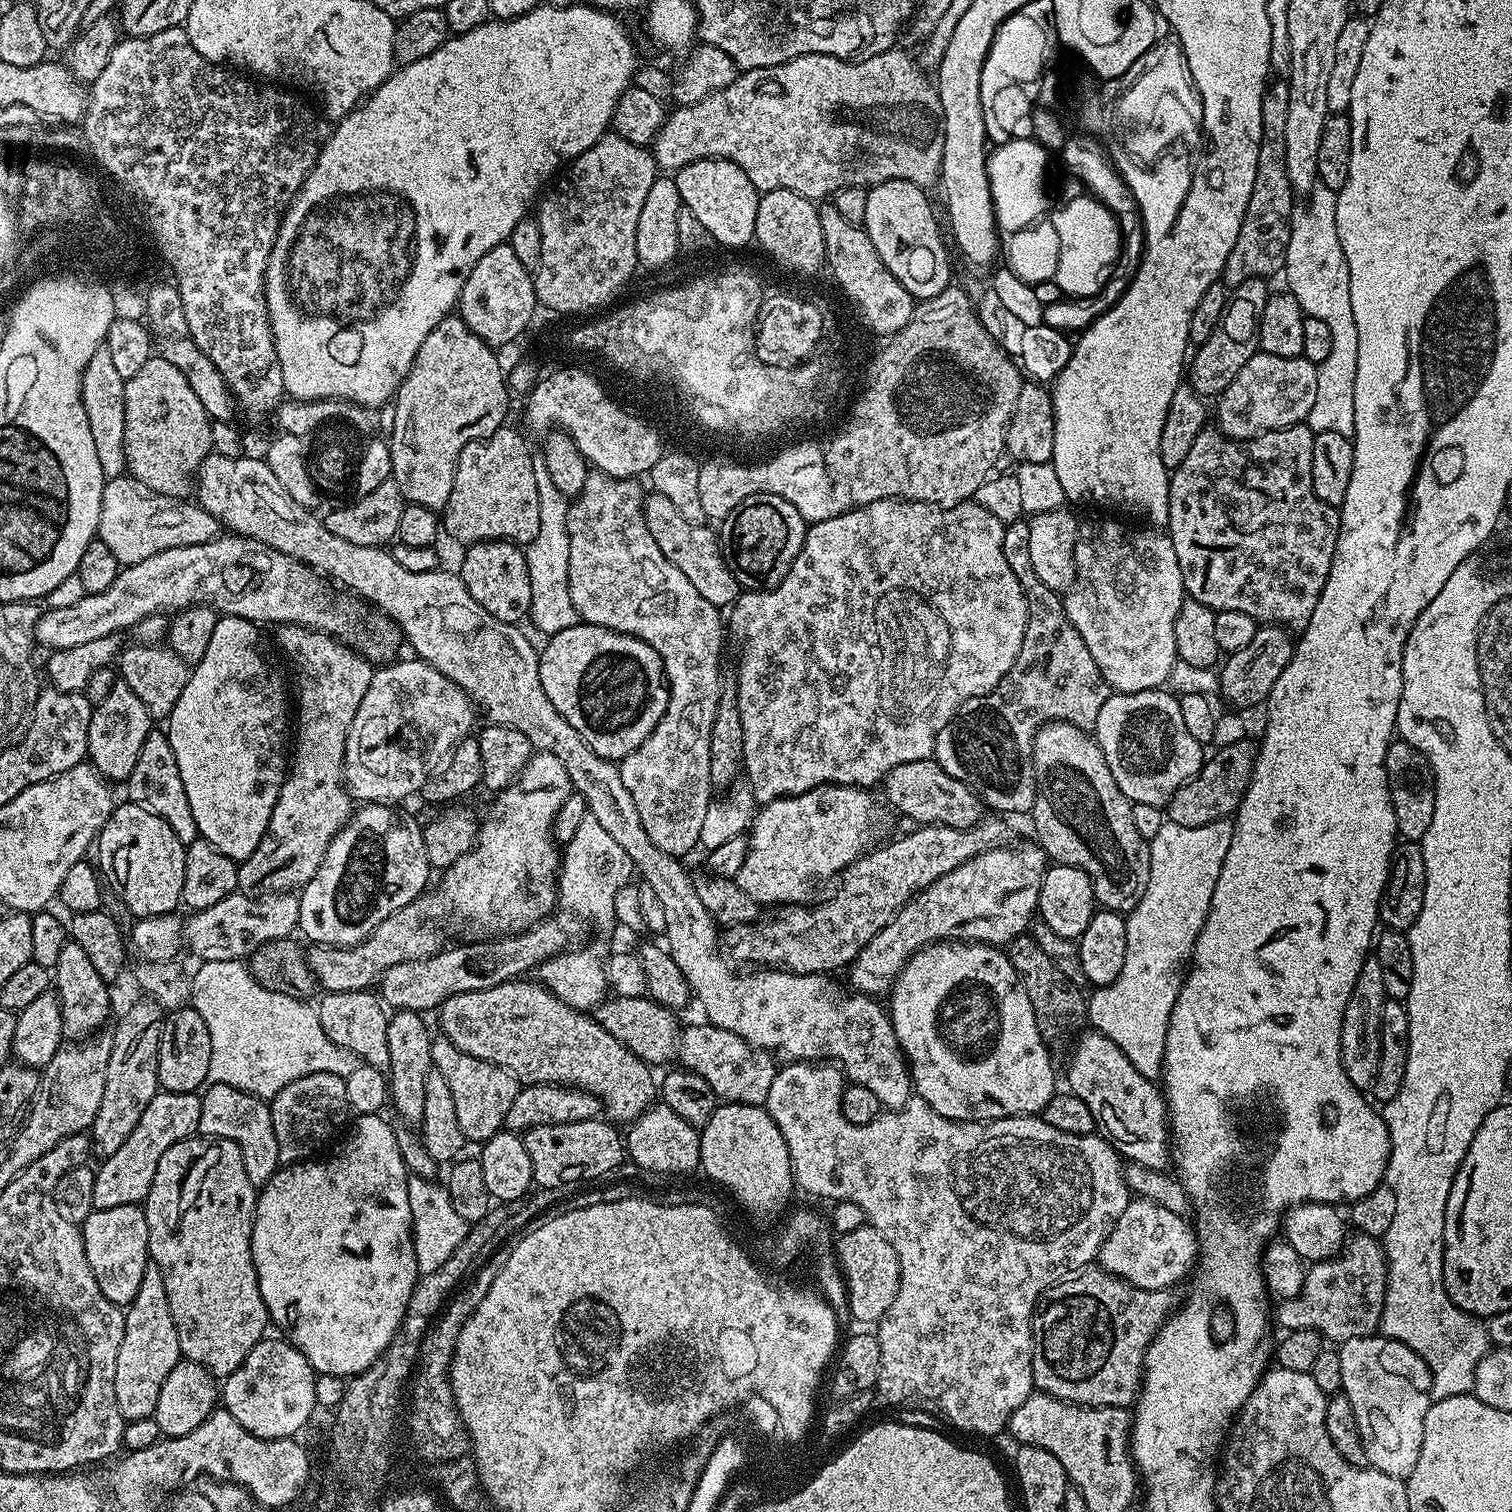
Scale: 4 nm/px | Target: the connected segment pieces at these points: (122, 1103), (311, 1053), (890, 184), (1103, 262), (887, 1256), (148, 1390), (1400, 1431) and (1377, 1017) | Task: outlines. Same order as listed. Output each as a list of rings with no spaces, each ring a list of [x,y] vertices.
[[[140,998],[120,1016],[116,1028],[111,1029],[112,1049],[106,1066],[106,1090],[102,1090],[102,1106],[90,1129],[90,1144],[100,1158],[114,1154],[122,1142],[130,1138],[138,1118],[142,1118],[150,1098],[154,1098],[160,1088],[158,1082],[158,1050],[162,1042],[162,1030],[166,1012],[155,1000]]]
[[[244,960],[230,962],[203,961],[197,972],[191,973],[192,998],[191,1007],[202,1014],[202,1022],[206,1022],[206,1030],[210,1030],[210,1074],[208,1084],[225,1084],[238,1090],[258,1096],[268,1102],[282,1090],[282,1086],[290,1086],[294,1078],[302,1078],[306,1074],[338,1074],[345,1077],[354,1074],[358,1063],[356,1055],[344,1046],[338,1046],[322,1030],[320,1013],[315,1007],[308,1005],[307,999],[287,997],[272,990],[266,990],[258,984],[251,974],[249,965]]]
[[[887,180],[868,188],[866,218],[862,227],[868,232],[878,258],[886,262],[886,270],[906,286],[917,301],[929,300],[953,283],[948,248],[940,234],[940,224],[932,213],[932,204],[921,185],[905,180]]]
[[[1083,195],[1068,201],[1050,216],[1060,240],[1058,268],[1053,281],[1064,292],[1062,294],[1070,298],[1099,292],[1107,272],[1120,255],[1120,228],[1115,216],[1097,198]]]
[[[865,1222],[858,1230],[839,1233],[835,1237],[835,1255],[839,1271],[848,1283],[848,1308],[856,1320],[875,1325],[884,1319],[900,1289],[900,1267],[894,1246],[877,1228]]]
[[[150,1266],[142,1274],[142,1286],[124,1313],[122,1346],[118,1346],[118,1366],[114,1366],[114,1398],[125,1421],[155,1417],[158,1394],[170,1370],[181,1359],[178,1330],[166,1298],[166,1282],[160,1269]]]
[[[1383,1334],[1350,1338],[1339,1345],[1338,1351],[1342,1358],[1342,1395],[1350,1398],[1350,1406],[1354,1406],[1354,1418],[1358,1422],[1358,1434],[1362,1438],[1368,1464],[1382,1474],[1390,1474],[1390,1478],[1407,1481],[1408,1476],[1414,1474],[1418,1454],[1422,1454],[1424,1419],[1433,1401],[1430,1395],[1432,1375],[1426,1362],[1422,1362],[1410,1346]]]
[[[1374,958],[1364,961],[1358,974],[1358,982],[1354,982],[1354,990],[1350,994],[1350,1002],[1346,1002],[1346,1014],[1342,1014],[1342,1030],[1340,1031],[1340,1057],[1346,1070],[1346,1078],[1355,1088],[1371,1089],[1378,1074],[1378,1058],[1380,1057],[1380,1023],[1386,999],[1386,986],[1382,982],[1382,966]]]

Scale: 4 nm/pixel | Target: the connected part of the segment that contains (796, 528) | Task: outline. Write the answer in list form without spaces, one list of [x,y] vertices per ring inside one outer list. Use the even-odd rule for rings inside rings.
[[[754,494],[743,500],[719,525],[720,552],[741,589],[765,592],[767,588],[780,584],[792,569],[798,550],[802,550],[805,531],[802,514],[798,514],[786,498],[778,498],[778,494]]]

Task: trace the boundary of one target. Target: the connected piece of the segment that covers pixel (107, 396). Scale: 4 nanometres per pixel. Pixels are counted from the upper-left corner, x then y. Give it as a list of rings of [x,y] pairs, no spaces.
[[[101,346],[82,374],[82,402],[86,406],[86,418],[90,418],[90,435],[98,450],[98,463],[102,465],[105,477],[123,476],[124,435],[126,434],[126,406],[124,405],[124,382],[122,374],[114,367],[107,346]]]

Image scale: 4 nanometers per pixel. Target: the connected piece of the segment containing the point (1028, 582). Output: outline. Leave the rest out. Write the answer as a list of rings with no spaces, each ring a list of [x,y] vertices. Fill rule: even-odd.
[[[1021,518],[1012,523],[1005,523],[1002,538],[1002,554],[1006,554],[1006,563],[1018,578],[1028,603],[1026,618],[1026,634],[1022,638],[1022,650],[1018,650],[1018,658],[1014,658],[1014,666],[984,696],[975,696],[964,700],[954,718],[936,735],[936,763],[950,774],[950,778],[958,778],[969,790],[975,792],[993,813],[1028,812],[1036,806],[1036,771],[1032,768],[1032,743],[1036,732],[1049,720],[1065,720],[1071,724],[1079,724],[1088,730],[1098,718],[1098,710],[1102,710],[1102,702],[1110,695],[1108,683],[1102,678],[1098,666],[1094,666],[1094,658],[1090,658],[1090,650],[1086,650],[1086,642],[1074,630],[1070,618],[1064,609],[1061,593],[1050,590],[1038,574],[1034,574],[1034,565],[1030,563],[1030,526],[1028,520]]]

